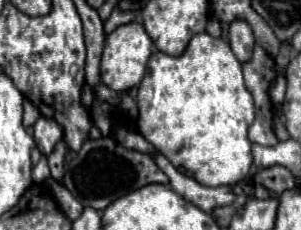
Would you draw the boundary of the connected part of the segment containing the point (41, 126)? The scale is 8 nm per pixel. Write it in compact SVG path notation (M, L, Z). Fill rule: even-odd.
M40 117L34 125L34 139L38 143L38 149L44 155L48 155L54 149L54 145L62 139L62 129L54 119Z

